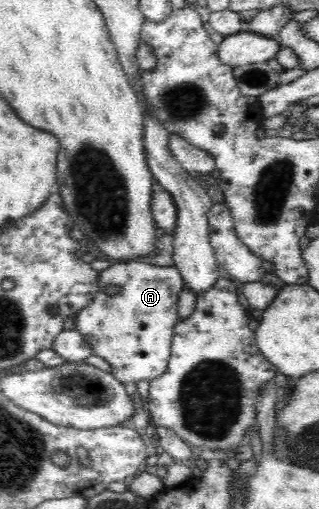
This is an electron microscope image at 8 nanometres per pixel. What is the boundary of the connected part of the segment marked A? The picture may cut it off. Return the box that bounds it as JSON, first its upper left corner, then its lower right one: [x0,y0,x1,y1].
[74,262,184,383]

